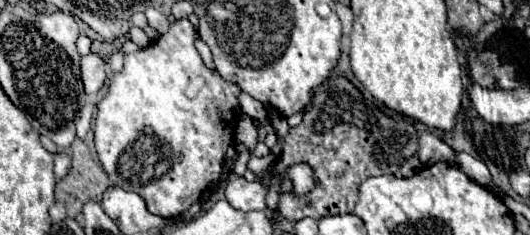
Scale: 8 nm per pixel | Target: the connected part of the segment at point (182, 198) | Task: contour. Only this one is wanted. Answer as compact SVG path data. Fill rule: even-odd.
M179 19L171 23L169 31L163 33L153 45L127 55L123 69L113 75L107 95L97 105L93 129L95 149L111 183L141 195L151 213L167 219L179 217L211 183L219 181L223 173L225 151L233 143L233 133L223 115L233 115L233 127L235 115L239 115L239 87L225 83L219 73L213 73L205 67L193 45L195 35L195 27L187 19Z

